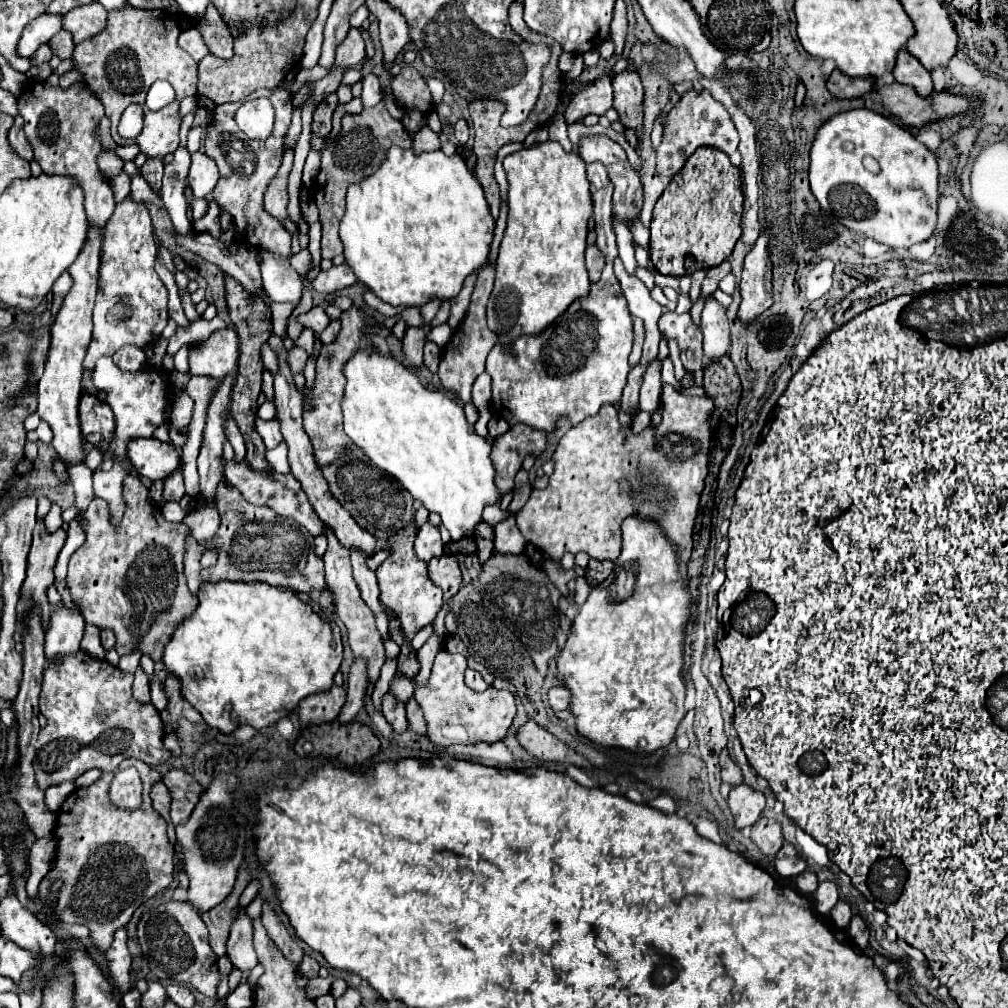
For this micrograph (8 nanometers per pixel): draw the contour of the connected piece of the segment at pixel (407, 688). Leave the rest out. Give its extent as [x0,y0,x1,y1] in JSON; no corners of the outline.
[389,676,414,703]

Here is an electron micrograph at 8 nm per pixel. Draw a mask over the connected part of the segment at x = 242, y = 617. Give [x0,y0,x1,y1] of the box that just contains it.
[162,580,342,734]

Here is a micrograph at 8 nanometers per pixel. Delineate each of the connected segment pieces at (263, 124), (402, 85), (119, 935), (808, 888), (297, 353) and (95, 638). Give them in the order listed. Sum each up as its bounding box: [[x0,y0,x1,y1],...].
[[236,98,274,140],[392,64,432,110],[106,928,132,996],[796,870,818,894],[288,348,308,374],[82,624,106,660]]

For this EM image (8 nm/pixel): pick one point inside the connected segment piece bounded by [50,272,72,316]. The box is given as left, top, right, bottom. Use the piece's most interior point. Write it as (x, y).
(63, 284)

